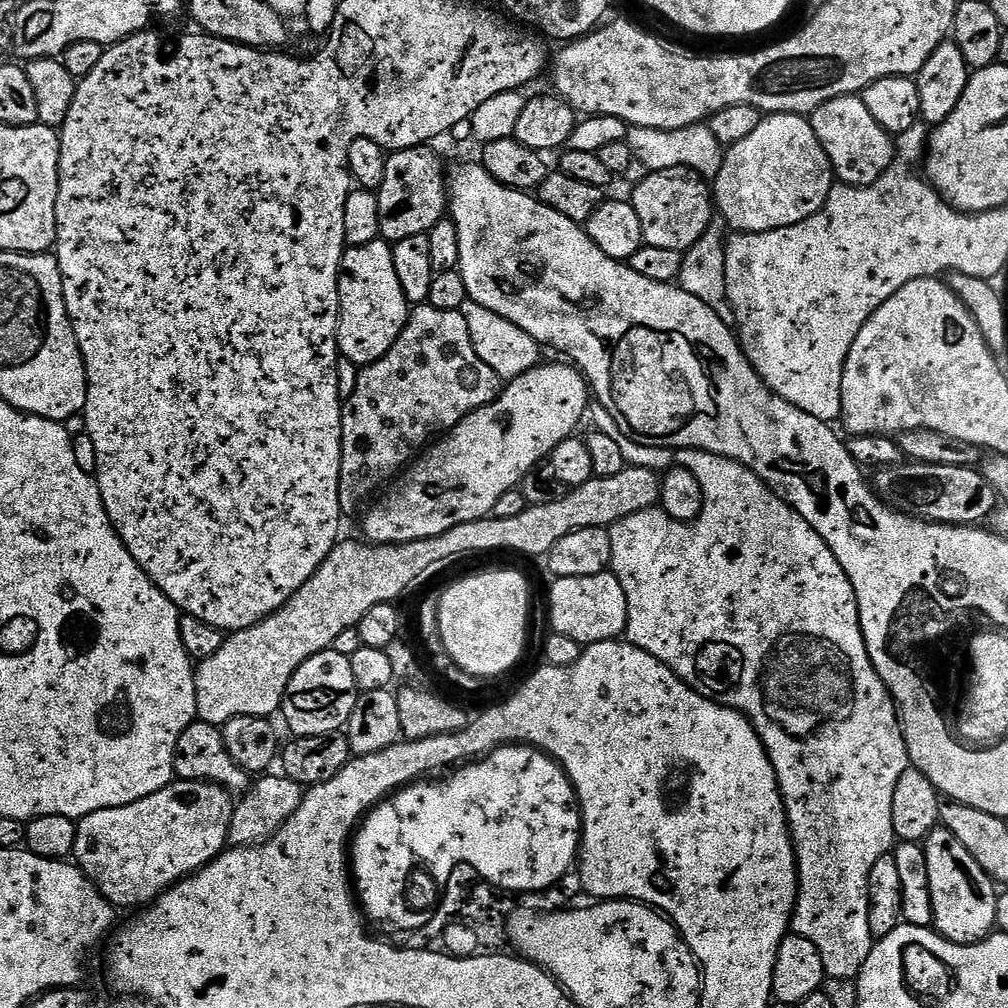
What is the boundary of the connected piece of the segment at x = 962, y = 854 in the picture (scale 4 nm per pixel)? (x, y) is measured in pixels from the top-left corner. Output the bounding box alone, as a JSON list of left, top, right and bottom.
[922,826,997,944]

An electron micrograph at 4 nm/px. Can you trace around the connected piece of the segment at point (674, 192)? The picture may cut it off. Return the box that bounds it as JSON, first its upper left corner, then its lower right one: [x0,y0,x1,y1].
[630,168,714,253]

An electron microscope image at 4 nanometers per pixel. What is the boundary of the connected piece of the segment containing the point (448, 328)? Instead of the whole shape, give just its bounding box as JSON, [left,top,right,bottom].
[340,302,502,514]

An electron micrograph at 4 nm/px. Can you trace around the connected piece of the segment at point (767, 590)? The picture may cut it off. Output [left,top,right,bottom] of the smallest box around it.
[608,450,910,982]

